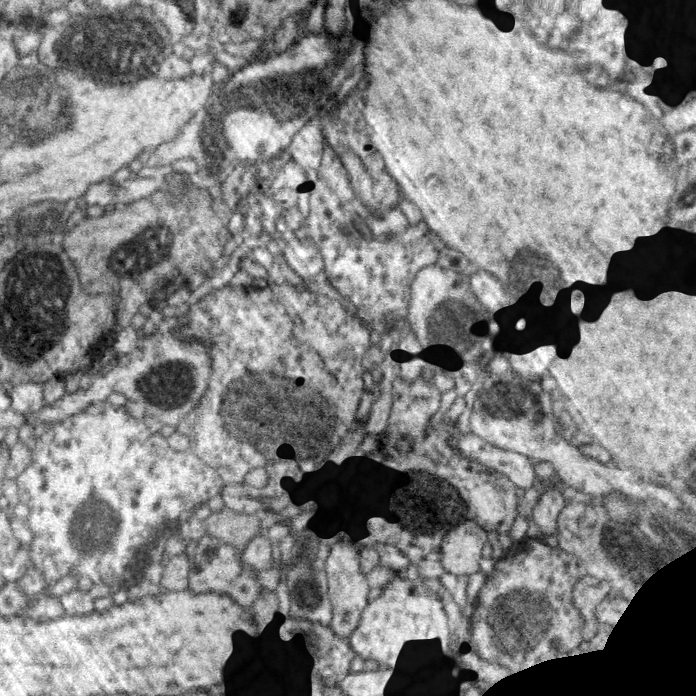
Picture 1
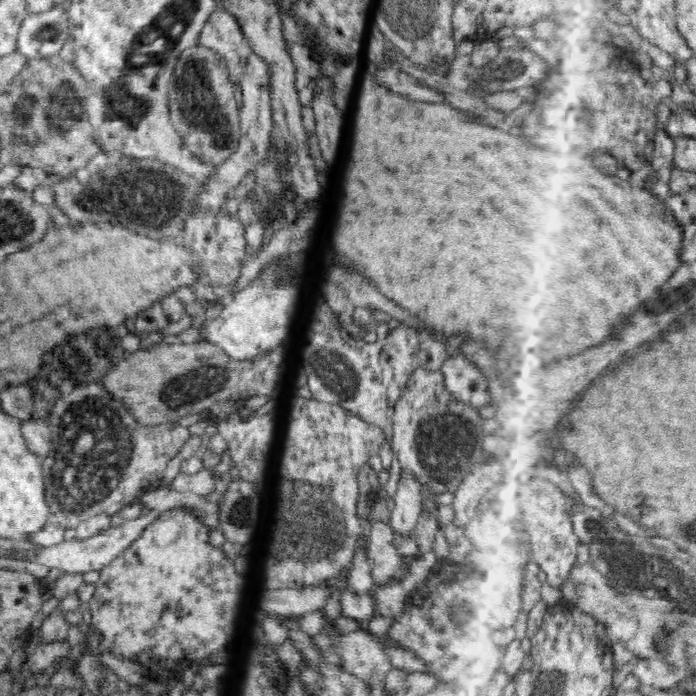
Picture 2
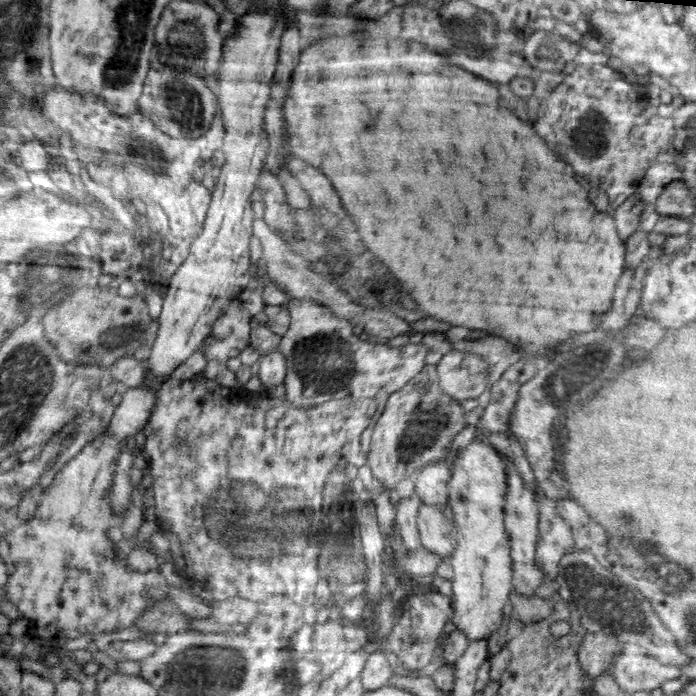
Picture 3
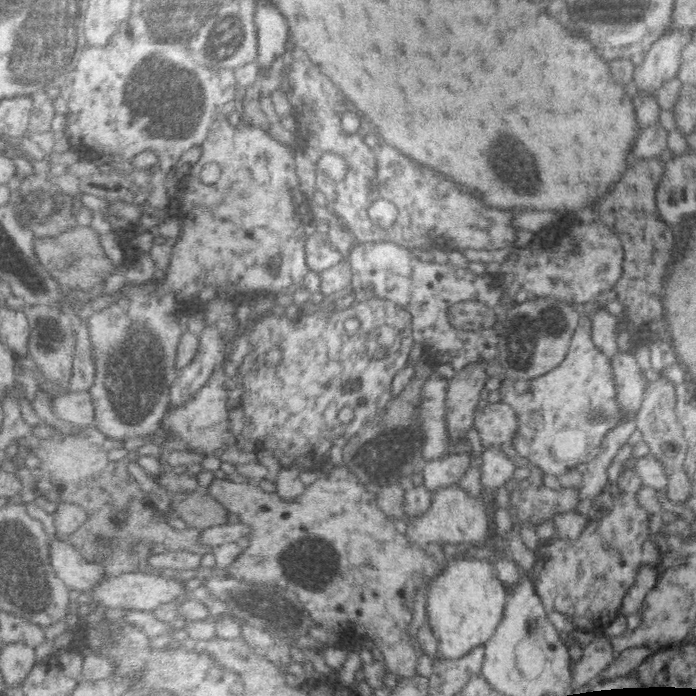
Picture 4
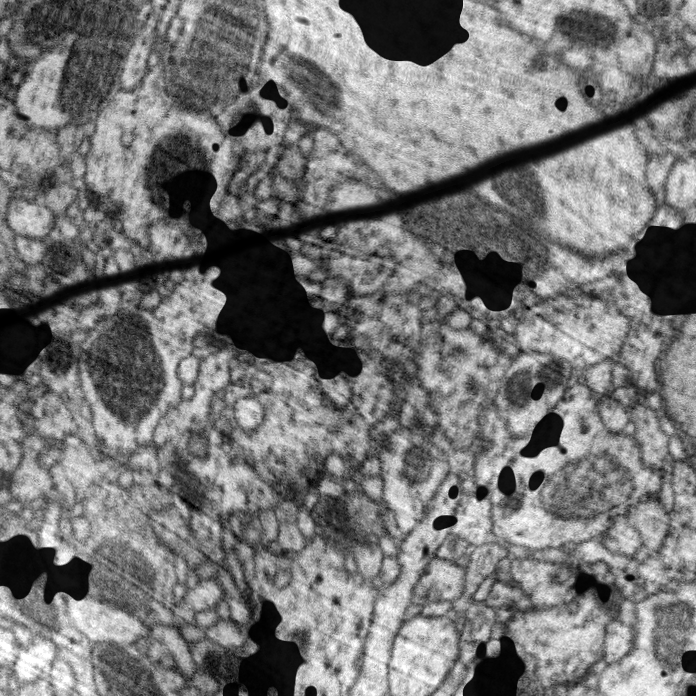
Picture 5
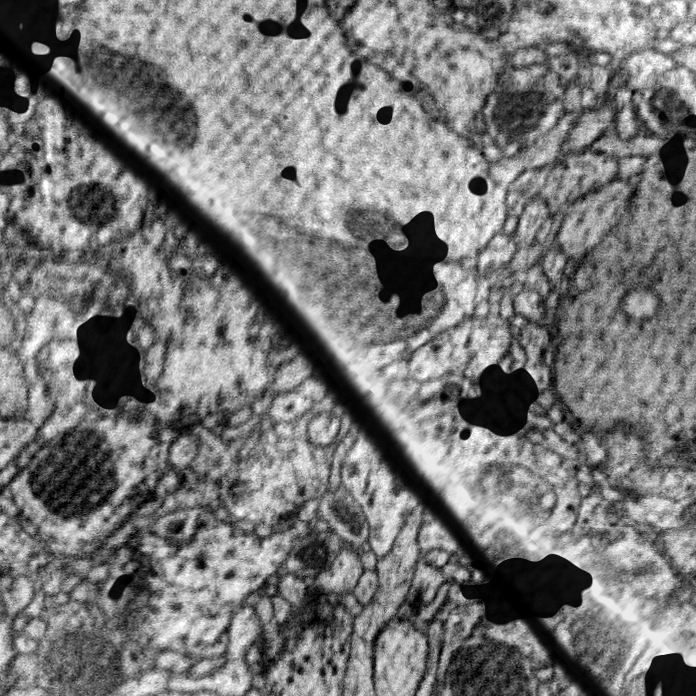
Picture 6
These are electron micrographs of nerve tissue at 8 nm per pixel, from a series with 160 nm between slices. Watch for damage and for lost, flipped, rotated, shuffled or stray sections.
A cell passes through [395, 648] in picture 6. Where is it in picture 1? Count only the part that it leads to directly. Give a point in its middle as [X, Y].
[405, 629]

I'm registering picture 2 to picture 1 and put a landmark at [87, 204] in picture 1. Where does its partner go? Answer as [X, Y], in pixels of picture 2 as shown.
[144, 341]

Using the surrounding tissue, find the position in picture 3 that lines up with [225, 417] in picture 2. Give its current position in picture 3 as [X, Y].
[146, 381]

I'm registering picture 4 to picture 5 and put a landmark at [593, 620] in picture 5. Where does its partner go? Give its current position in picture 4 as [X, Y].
[607, 553]

